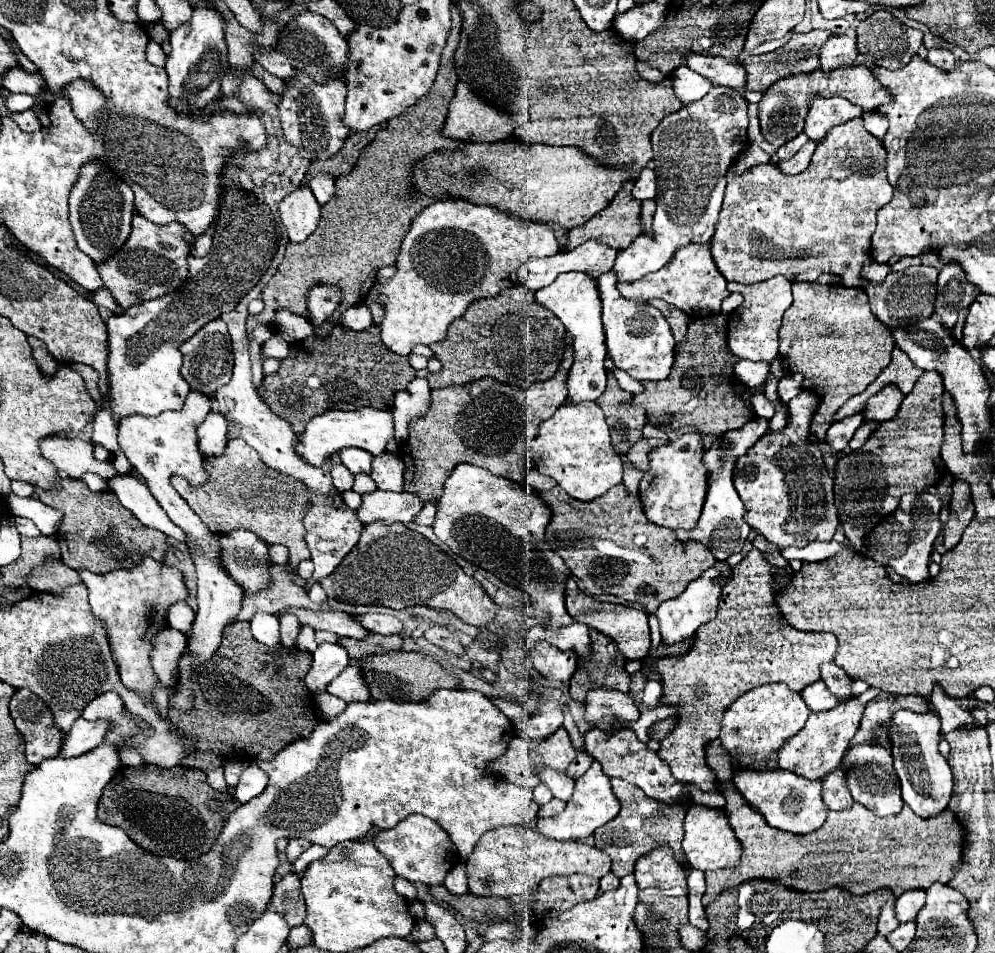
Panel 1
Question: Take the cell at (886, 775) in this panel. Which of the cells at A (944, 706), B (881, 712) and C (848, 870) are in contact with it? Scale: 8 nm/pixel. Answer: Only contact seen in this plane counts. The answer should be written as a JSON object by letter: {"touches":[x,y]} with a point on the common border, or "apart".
{"A":"apart","B":{"touches":[865,743]},"C":{"touches":[877,814]}}

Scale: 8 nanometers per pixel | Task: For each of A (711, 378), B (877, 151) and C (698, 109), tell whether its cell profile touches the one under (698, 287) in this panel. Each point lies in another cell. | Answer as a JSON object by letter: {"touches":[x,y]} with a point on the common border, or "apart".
{"A":{"touches":[705,317]},"B":{"touches":[715,264]},"C":{"touches":[665,264]}}

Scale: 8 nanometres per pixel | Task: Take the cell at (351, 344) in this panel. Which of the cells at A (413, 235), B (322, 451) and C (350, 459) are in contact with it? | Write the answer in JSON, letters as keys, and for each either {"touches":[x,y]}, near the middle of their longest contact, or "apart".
{"A":{"touches":[387,346]},"B":{"touches":[343,410]},"C":"apart"}

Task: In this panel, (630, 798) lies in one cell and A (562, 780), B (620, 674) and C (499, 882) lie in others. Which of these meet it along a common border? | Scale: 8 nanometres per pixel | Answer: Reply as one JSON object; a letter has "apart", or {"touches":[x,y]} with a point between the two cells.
{"A":"apart","B":"apart","C":{"touches":[605,853]}}

